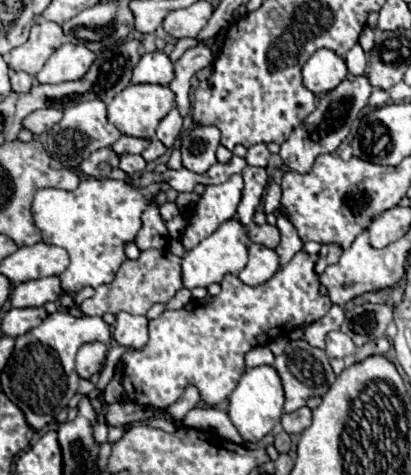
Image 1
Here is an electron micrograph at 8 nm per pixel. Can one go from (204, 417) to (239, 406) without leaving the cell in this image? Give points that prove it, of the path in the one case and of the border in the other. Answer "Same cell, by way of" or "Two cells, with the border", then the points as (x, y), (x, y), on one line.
Two cells, with the border (225, 408), (230, 420), (232, 420), (232, 424), (234, 424), (236, 430), (245, 441)

